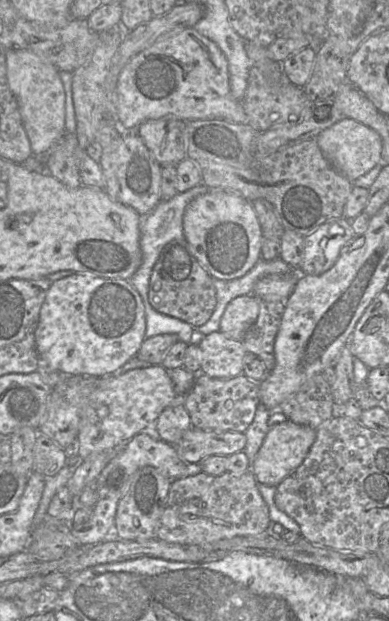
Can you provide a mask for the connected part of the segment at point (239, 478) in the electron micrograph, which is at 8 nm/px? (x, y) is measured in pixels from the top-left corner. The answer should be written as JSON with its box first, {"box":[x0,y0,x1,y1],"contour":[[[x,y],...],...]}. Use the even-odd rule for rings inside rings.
{"box":[157,471,270,556],"contour":[[[201,471],[172,481],[157,537],[168,543],[196,545],[211,556],[222,556],[213,552],[216,542],[235,536],[261,535],[266,532],[270,521],[268,506],[253,473],[226,471],[221,475],[209,475]]]}

